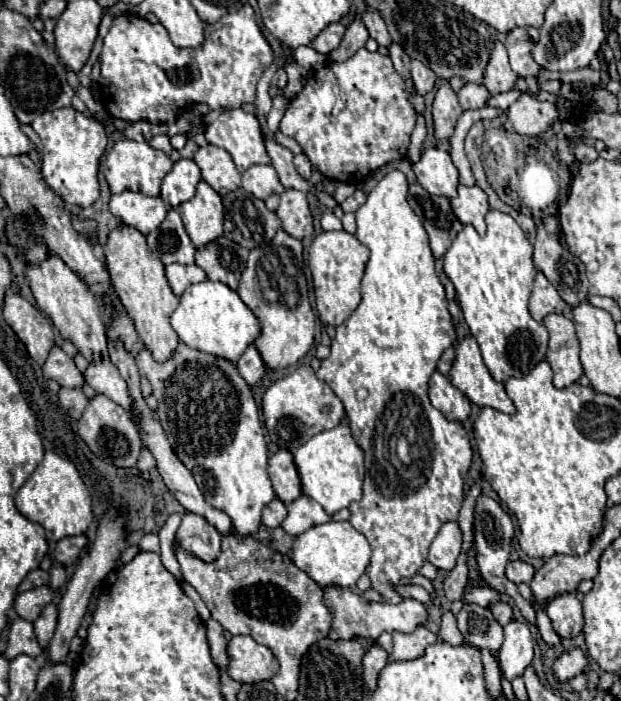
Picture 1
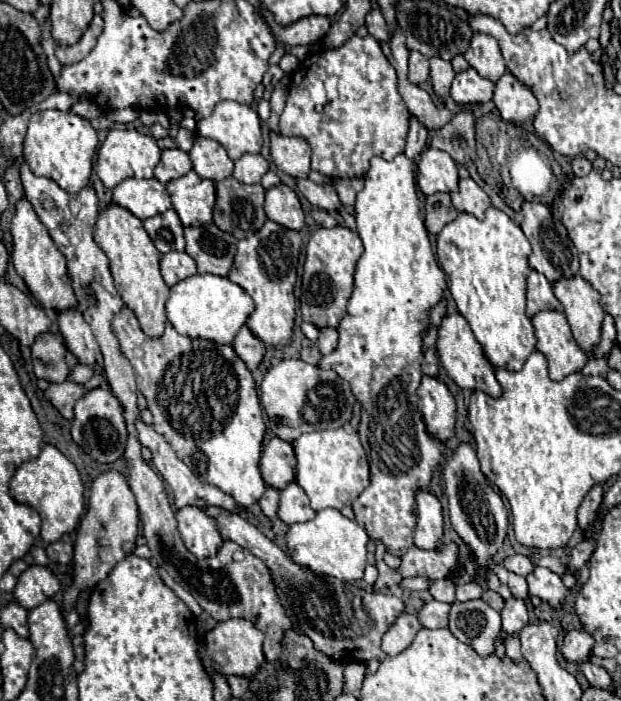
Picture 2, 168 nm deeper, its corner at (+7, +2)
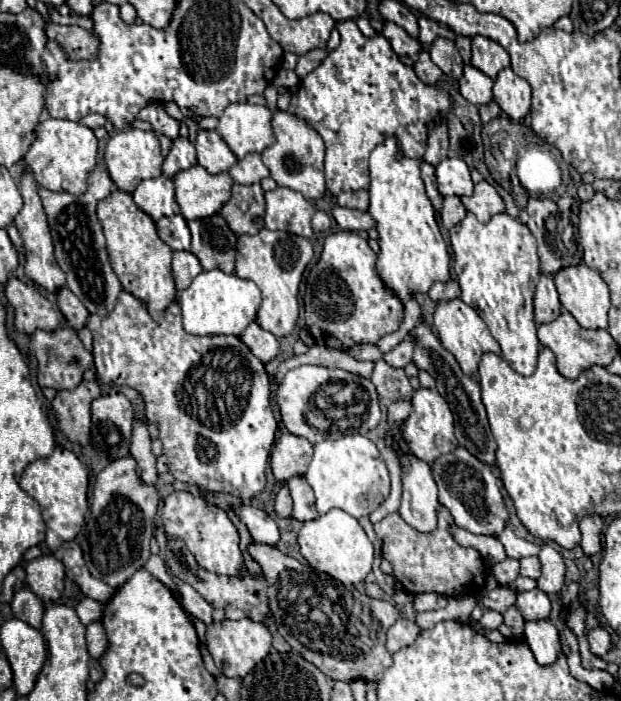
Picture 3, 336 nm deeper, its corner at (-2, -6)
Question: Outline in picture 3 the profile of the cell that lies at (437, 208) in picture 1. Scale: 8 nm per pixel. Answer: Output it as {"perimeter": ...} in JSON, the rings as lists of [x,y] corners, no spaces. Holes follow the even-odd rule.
{"perimeter":[[[457,195],[445,197],[443,201],[443,211],[441,211],[441,227],[443,229],[451,229],[455,227],[459,221],[463,221],[467,215],[465,205],[461,203],[461,199]]]}

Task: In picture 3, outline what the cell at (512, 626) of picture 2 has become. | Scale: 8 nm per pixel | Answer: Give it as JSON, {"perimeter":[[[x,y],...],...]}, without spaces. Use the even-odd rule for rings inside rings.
{"perimeter":[[[541,589],[523,591],[517,597],[517,607],[525,619],[543,619],[551,613],[551,601],[549,595]]]}

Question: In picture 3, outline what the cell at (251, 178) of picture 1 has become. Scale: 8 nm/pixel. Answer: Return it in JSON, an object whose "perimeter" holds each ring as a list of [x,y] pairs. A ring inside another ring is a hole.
{"perimeter":[[[249,153],[245,159],[239,159],[231,169],[229,175],[241,185],[259,183],[263,177],[269,177],[269,169],[263,165],[259,153]]]}

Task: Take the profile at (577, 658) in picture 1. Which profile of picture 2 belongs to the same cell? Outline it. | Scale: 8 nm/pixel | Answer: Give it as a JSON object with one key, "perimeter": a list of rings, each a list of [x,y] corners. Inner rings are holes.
{"perimeter":[[[568,631],[560,647],[560,653],[570,663],[582,663],[590,657],[592,647],[594,647],[594,639],[586,631]]]}

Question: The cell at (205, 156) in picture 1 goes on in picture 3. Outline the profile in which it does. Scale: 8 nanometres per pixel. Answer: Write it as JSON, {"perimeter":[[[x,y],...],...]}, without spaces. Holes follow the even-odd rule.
{"perimeter":[[[199,129],[195,139],[197,149],[197,163],[203,165],[209,173],[223,173],[229,171],[229,167],[237,161],[233,151],[225,145],[223,137],[211,129]]]}

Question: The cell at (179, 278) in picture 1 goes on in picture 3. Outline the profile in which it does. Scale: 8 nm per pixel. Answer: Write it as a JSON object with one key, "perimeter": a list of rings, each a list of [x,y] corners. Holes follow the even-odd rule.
{"perimeter":[[[175,251],[171,265],[173,265],[173,277],[175,277],[177,291],[187,289],[189,281],[193,281],[193,277],[197,277],[197,273],[203,271],[199,259],[191,251]]]}

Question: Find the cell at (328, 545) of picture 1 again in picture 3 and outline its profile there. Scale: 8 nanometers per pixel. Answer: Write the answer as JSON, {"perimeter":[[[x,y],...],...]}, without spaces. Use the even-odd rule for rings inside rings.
{"perimeter":[[[331,509],[313,521],[305,521],[299,531],[299,545],[301,555],[313,569],[331,575],[343,585],[361,583],[373,565],[373,543],[365,535],[359,521],[343,509]]]}

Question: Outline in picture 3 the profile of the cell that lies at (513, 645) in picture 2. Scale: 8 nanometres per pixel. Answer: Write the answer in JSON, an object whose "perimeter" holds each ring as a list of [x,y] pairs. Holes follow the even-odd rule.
{"perimeter":[[[513,605],[503,613],[503,621],[509,627],[513,627],[513,640],[522,640],[524,634],[524,619],[519,613],[519,609]]]}

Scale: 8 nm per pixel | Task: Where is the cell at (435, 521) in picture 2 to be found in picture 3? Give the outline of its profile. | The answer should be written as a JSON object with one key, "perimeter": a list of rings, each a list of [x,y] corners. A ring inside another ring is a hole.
{"perimeter":[[[401,453],[401,481],[403,495],[399,515],[417,531],[429,533],[437,527],[437,485],[427,461],[413,457],[413,453]]]}

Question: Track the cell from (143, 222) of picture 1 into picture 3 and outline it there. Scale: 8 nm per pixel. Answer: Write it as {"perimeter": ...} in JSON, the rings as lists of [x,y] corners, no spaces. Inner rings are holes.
{"perimeter":[[[165,175],[157,179],[141,181],[141,185],[137,185],[137,189],[133,191],[133,199],[155,221],[161,217],[171,217],[173,213],[179,213],[173,179]]]}

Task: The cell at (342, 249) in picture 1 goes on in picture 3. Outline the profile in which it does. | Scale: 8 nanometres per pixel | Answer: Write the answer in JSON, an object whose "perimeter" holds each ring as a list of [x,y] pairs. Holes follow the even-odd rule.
{"perimeter":[[[337,231],[337,233],[327,235],[325,245],[323,245],[323,253],[321,253],[321,259],[319,259],[319,263],[311,269],[311,273],[309,273],[309,277],[307,277],[307,291],[305,291],[305,297],[303,297],[305,325],[307,325],[307,329],[311,331],[311,335],[313,335],[315,339],[319,339],[319,341],[315,341],[315,343],[323,343],[323,345],[333,347],[333,349],[339,349],[339,351],[349,351],[349,349],[353,349],[355,345],[365,345],[365,343],[377,345],[377,341],[379,341],[383,335],[389,335],[389,333],[393,333],[393,331],[399,329],[399,325],[401,325],[401,321],[403,321],[403,303],[401,303],[401,299],[381,281],[375,263],[377,263],[377,253],[369,247],[367,239],[361,237],[359,233],[353,233],[353,231]]]}

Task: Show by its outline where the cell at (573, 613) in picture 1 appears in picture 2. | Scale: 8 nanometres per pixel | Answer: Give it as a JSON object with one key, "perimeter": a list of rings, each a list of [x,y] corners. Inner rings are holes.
{"perimeter":[[[536,567],[528,577],[528,591],[530,595],[540,597],[540,601],[552,609],[560,609],[566,601],[566,585],[562,583],[562,577],[552,573],[546,567]]]}

